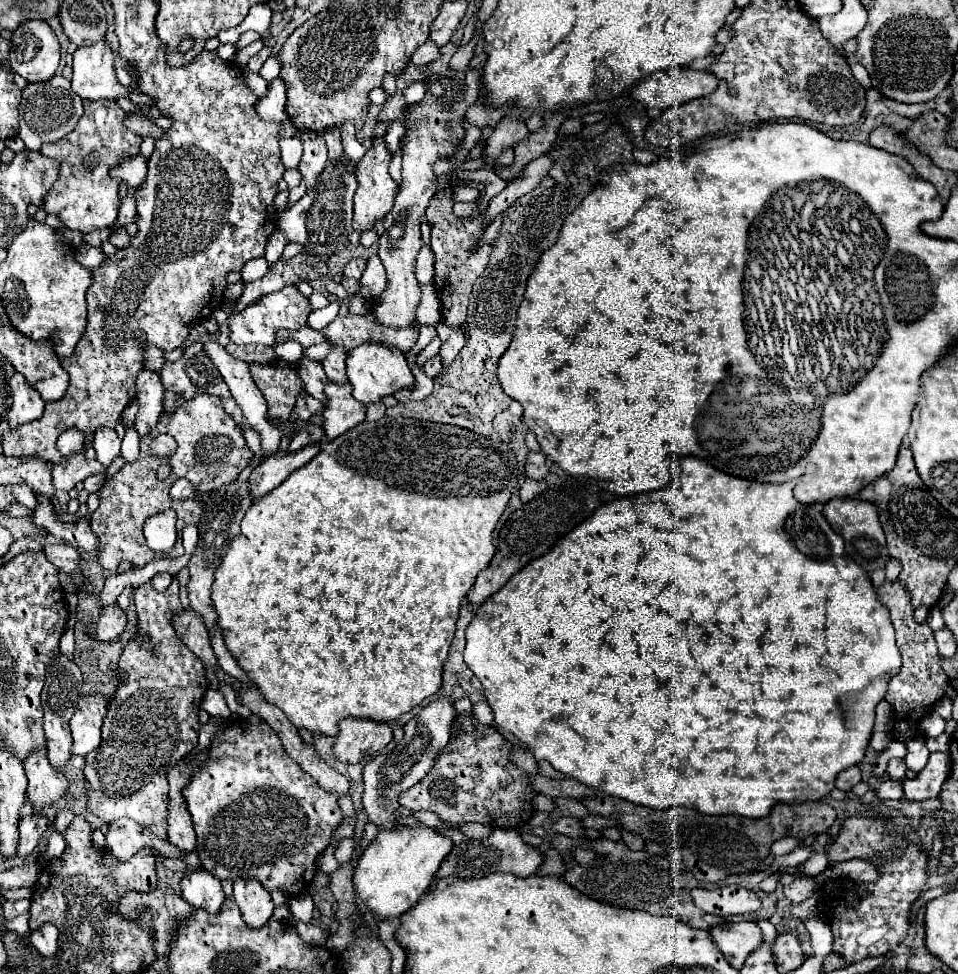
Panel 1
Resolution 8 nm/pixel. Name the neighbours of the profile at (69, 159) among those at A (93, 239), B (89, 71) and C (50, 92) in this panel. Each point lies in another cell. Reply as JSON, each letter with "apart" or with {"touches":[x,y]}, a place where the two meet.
{"A":{"touches":[97,228]},"B":{"touches":[99,99]},"C":{"touches":[68,132]}}

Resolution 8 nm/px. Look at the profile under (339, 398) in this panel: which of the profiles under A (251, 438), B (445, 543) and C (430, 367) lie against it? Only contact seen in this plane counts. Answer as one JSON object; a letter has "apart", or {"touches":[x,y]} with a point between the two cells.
{"A":"apart","B":{"touches":[345,431]},"C":"apart"}

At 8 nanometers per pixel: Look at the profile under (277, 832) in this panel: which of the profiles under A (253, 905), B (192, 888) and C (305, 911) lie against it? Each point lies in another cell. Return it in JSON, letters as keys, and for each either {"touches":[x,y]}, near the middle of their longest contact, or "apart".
{"A":{"touches":[256,879]},"B":{"touches":[210,873]},"C":{"touches":[299,894]}}

